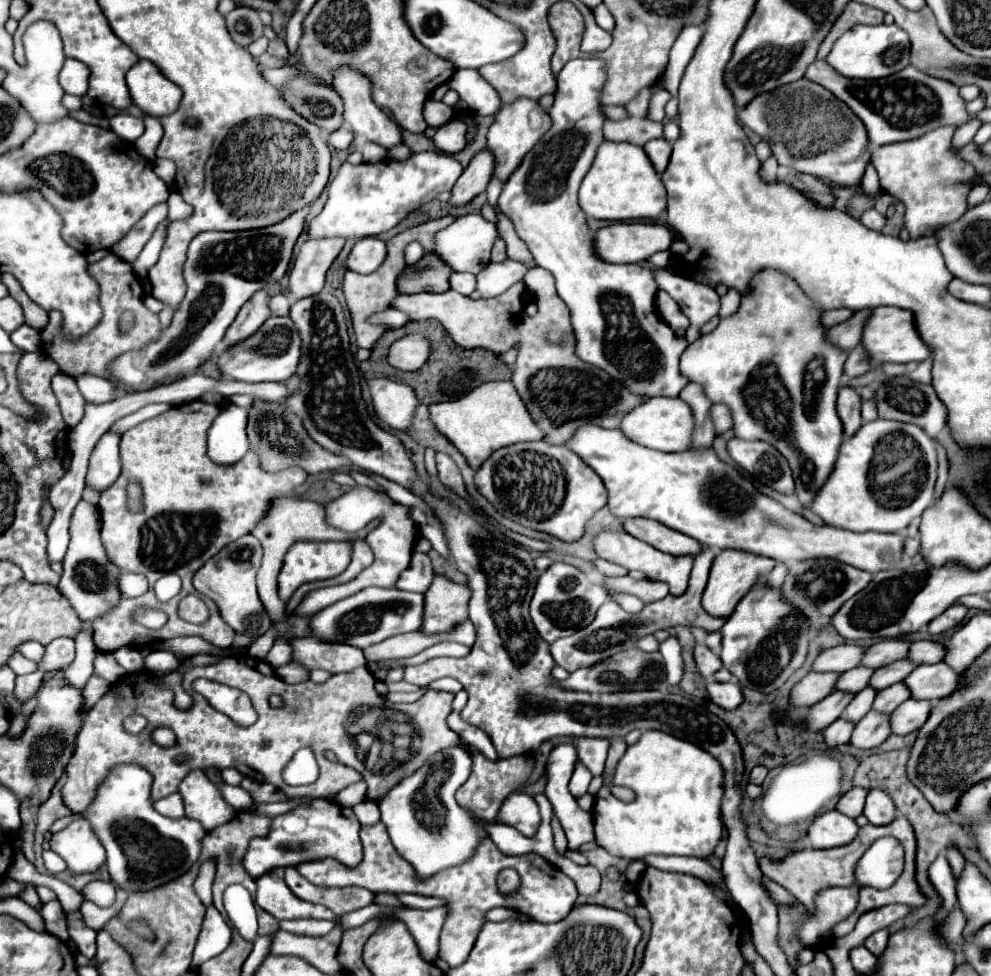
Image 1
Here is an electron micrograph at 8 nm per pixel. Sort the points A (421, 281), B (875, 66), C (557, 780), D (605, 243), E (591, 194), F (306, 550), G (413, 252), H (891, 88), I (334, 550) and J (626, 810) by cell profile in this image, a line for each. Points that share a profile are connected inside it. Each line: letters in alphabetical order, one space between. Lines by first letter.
A
B
C
D
E
F I
G
H
J

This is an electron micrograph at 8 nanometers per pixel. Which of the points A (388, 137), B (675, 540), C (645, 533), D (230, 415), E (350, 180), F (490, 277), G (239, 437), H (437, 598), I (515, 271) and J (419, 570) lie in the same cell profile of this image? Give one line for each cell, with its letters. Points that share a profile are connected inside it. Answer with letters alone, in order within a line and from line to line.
A
B C
D G
E
F I
H
J

